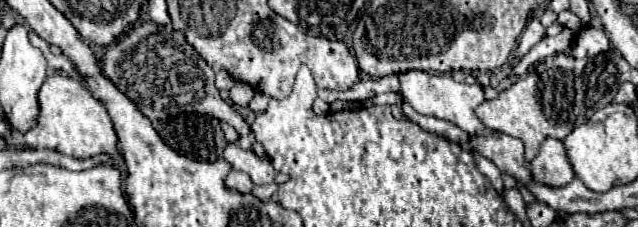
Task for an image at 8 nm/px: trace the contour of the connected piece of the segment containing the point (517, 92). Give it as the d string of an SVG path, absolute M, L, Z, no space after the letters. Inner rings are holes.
M556 54L536 64L536 72L528 72L526 78L514 82L508 90L502 90L496 98L484 100L476 108L476 116L490 128L514 138L520 138L526 146L526 162L538 154L538 146L544 138L552 136L564 140L576 124L586 120L590 84L584 76L588 60L576 60L568 54Z

